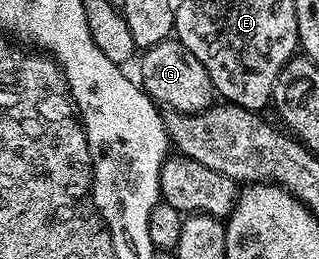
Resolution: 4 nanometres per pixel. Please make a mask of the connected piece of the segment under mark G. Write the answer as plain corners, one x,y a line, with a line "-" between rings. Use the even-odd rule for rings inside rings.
171,37
147,47
141,55
142,64
138,67
142,74
140,86
158,105
172,111
196,115
215,102
216,92
208,77
208,69
204,69
198,58
193,53
188,53
188,49
177,38

